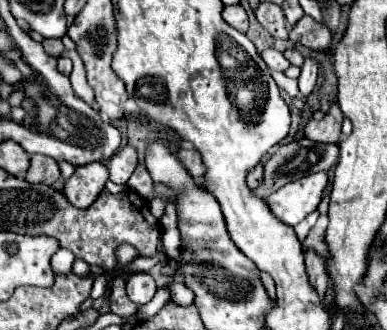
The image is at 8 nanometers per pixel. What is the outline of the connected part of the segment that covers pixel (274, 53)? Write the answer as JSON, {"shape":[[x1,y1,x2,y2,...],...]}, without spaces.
{"shape":[[269,47,269,49,263,51,263,61,267,63,267,67,269,67,271,71,287,71,287,69,291,67,291,63,283,57,283,53,279,53,279,51,273,49,273,47]]}

